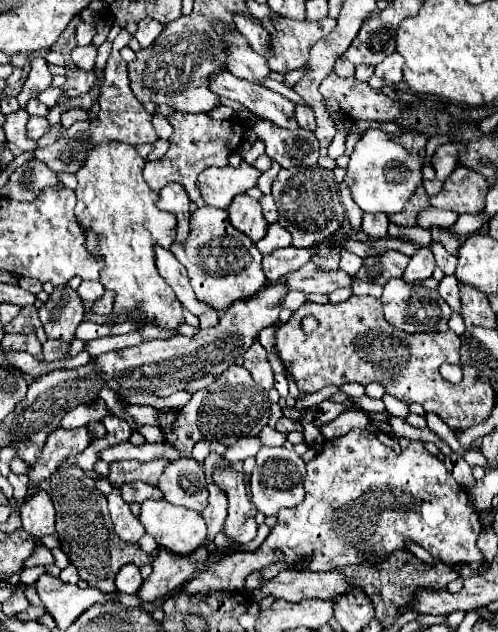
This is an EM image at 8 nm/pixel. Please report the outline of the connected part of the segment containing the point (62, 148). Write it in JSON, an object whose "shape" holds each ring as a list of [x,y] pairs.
{"shape":[[[119,32],[119,36],[113,40],[113,50],[111,56],[105,64],[105,84],[101,86],[101,96],[99,96],[100,111],[97,114],[97,120],[87,120],[87,122],[75,122],[65,138],[61,138],[59,142],[45,146],[45,148],[37,148],[35,150],[35,158],[43,160],[51,170],[59,172],[71,172],[75,174],[79,170],[79,166],[83,166],[83,158],[87,156],[87,150],[91,150],[91,146],[97,146],[99,142],[111,142],[111,140],[119,140],[119,142],[127,142],[127,144],[153,144],[157,142],[157,134],[155,128],[151,124],[151,114],[143,108],[143,104],[135,98],[135,94],[129,88],[129,78],[127,78],[127,62],[123,62],[123,58],[119,56],[119,50],[123,46],[127,46],[131,40],[129,32]]]}

